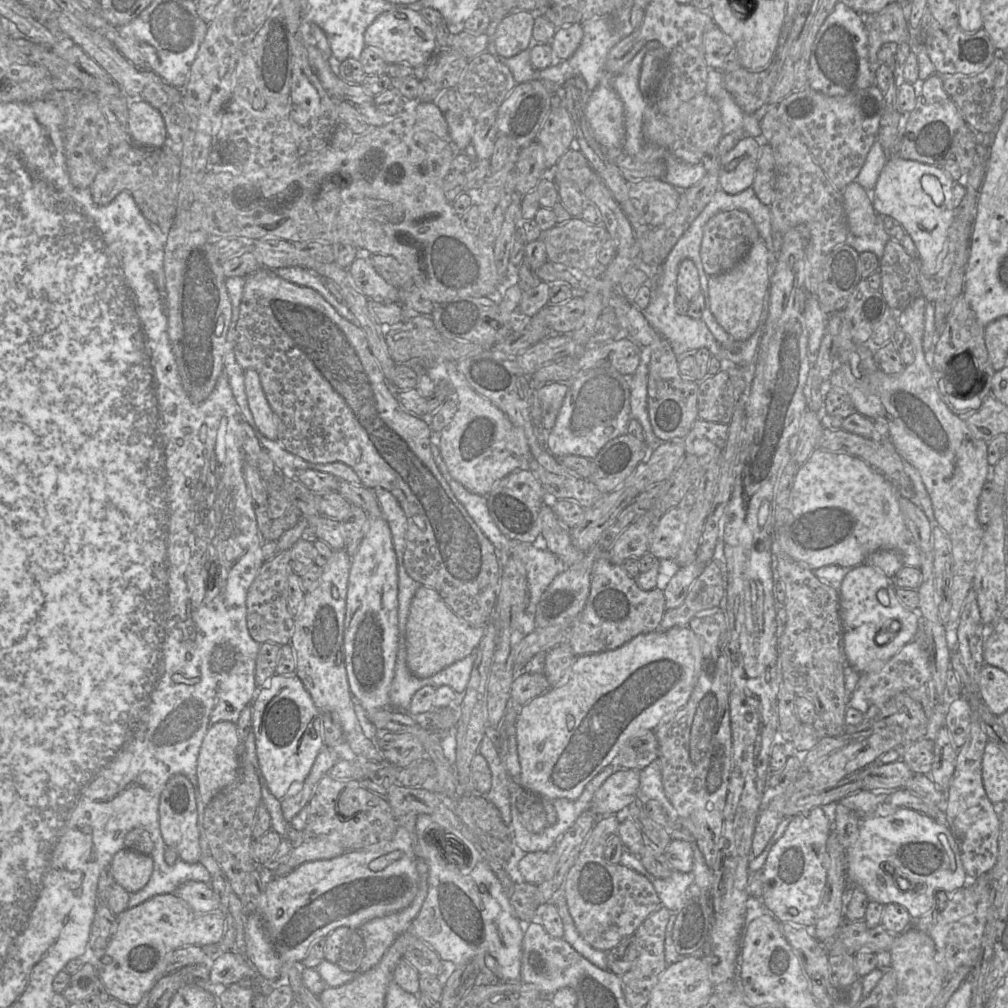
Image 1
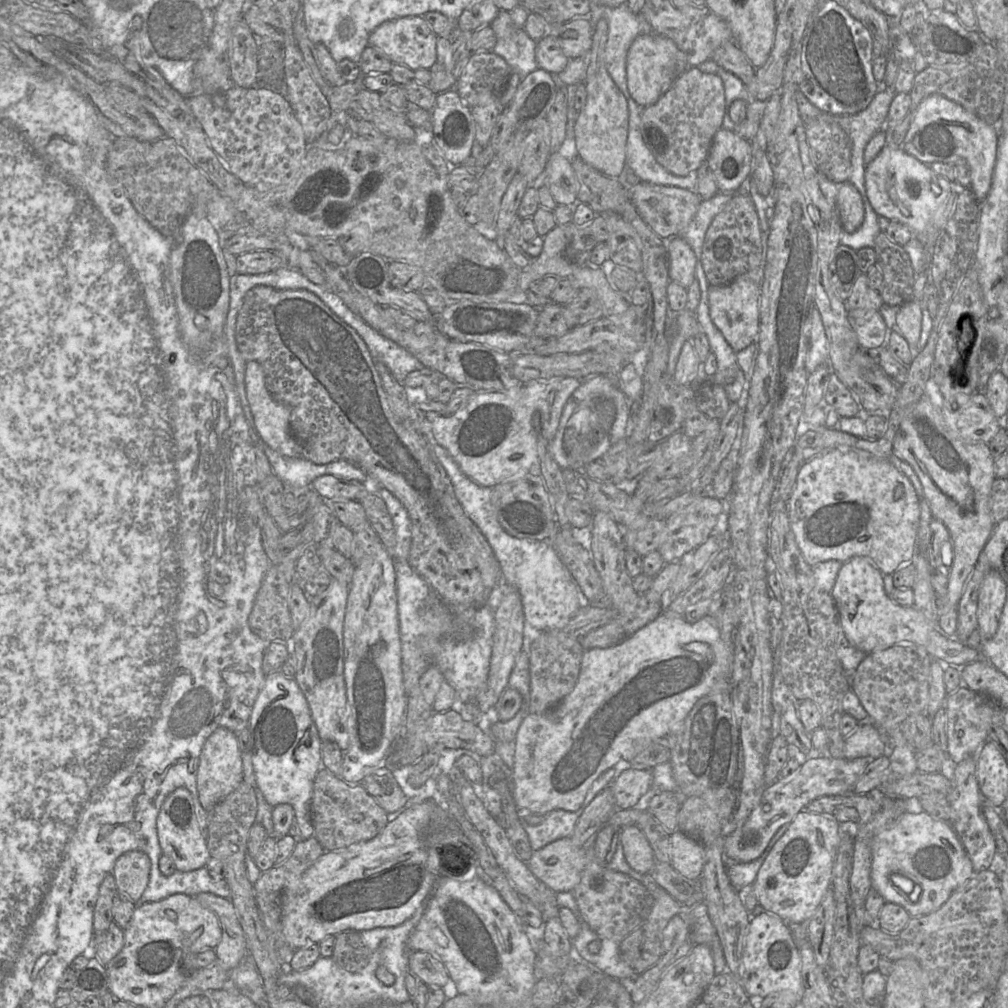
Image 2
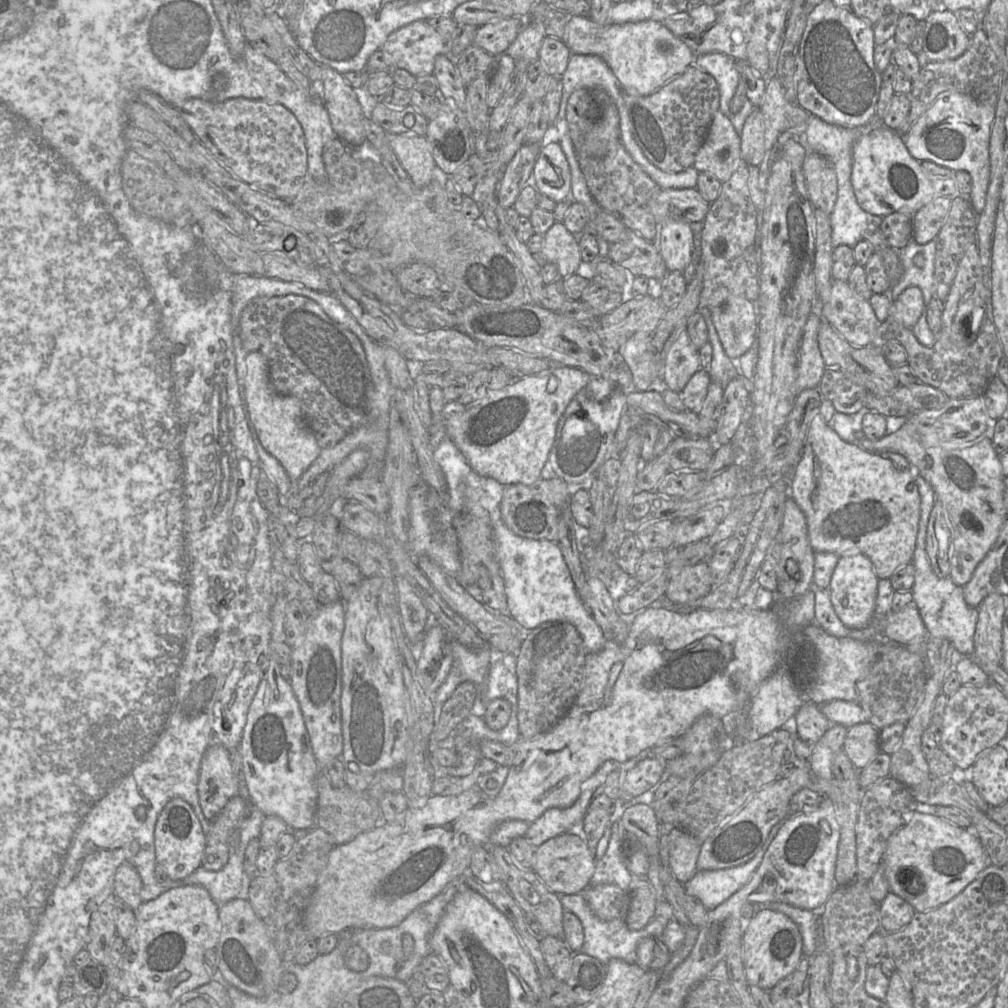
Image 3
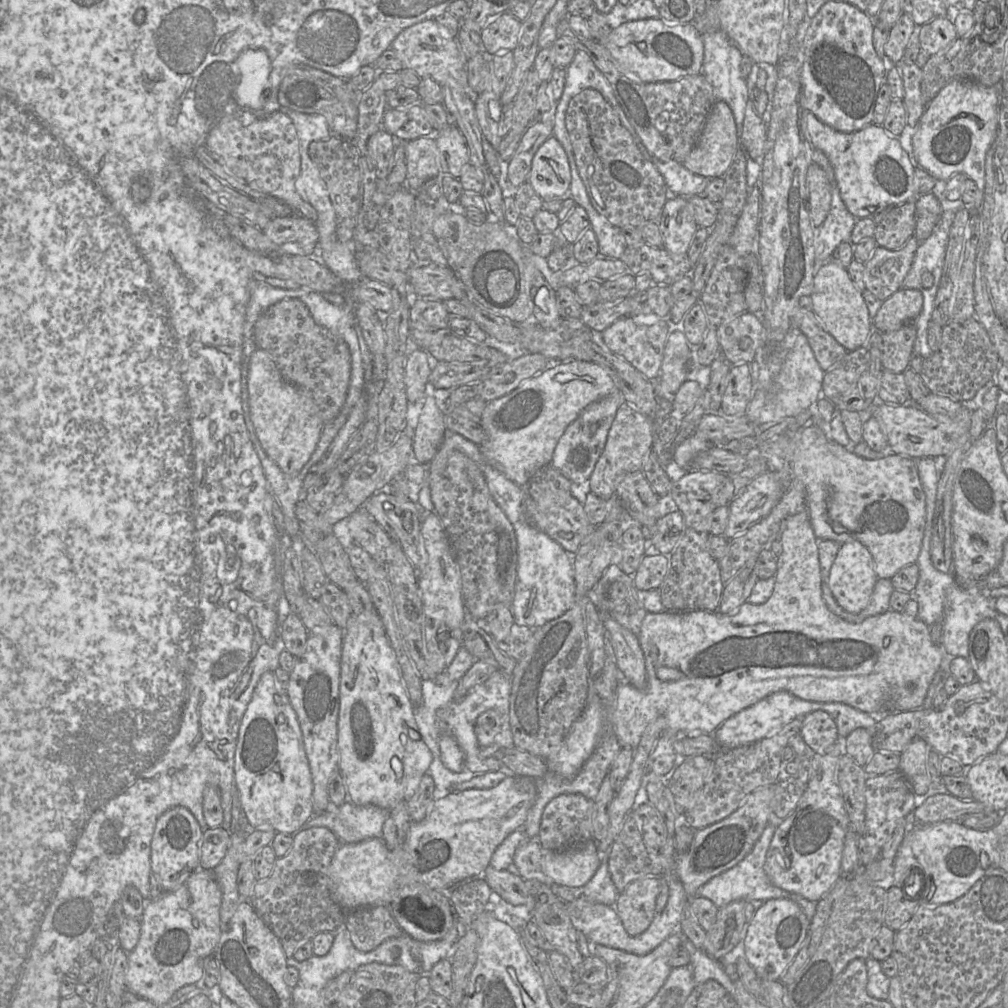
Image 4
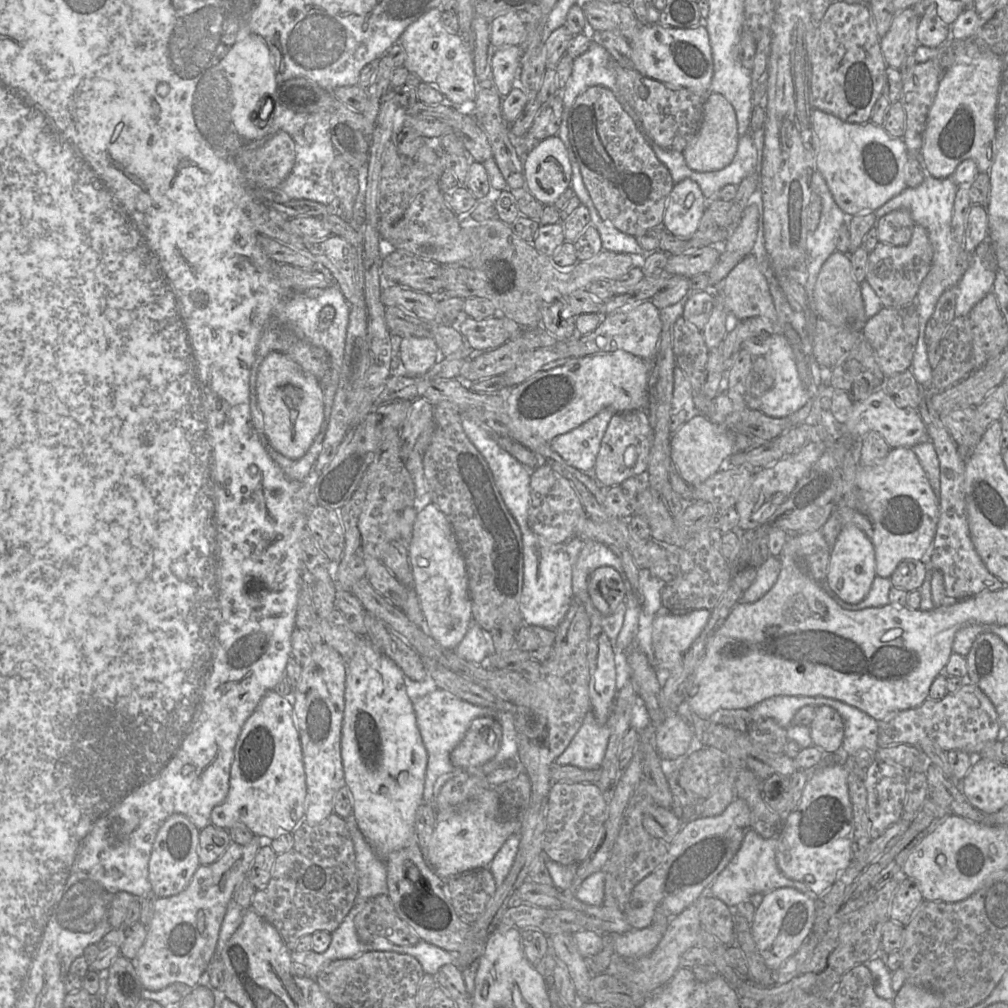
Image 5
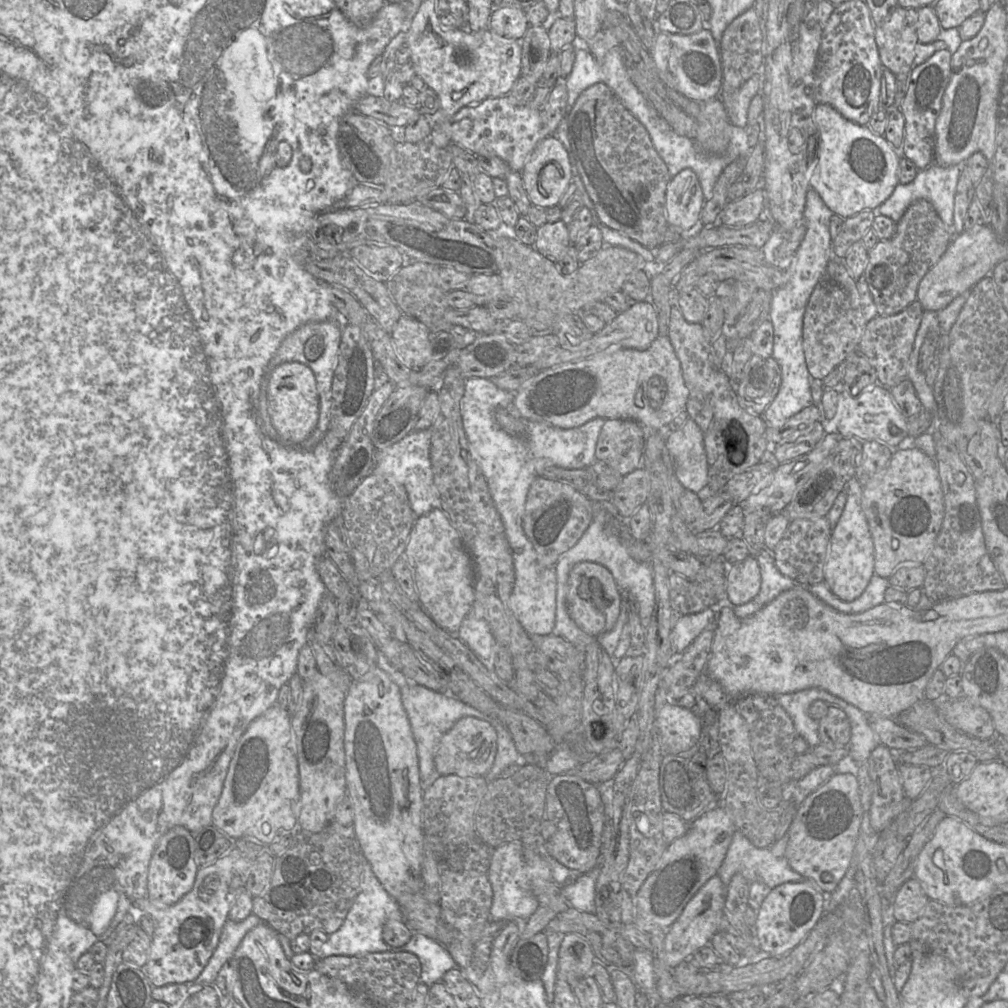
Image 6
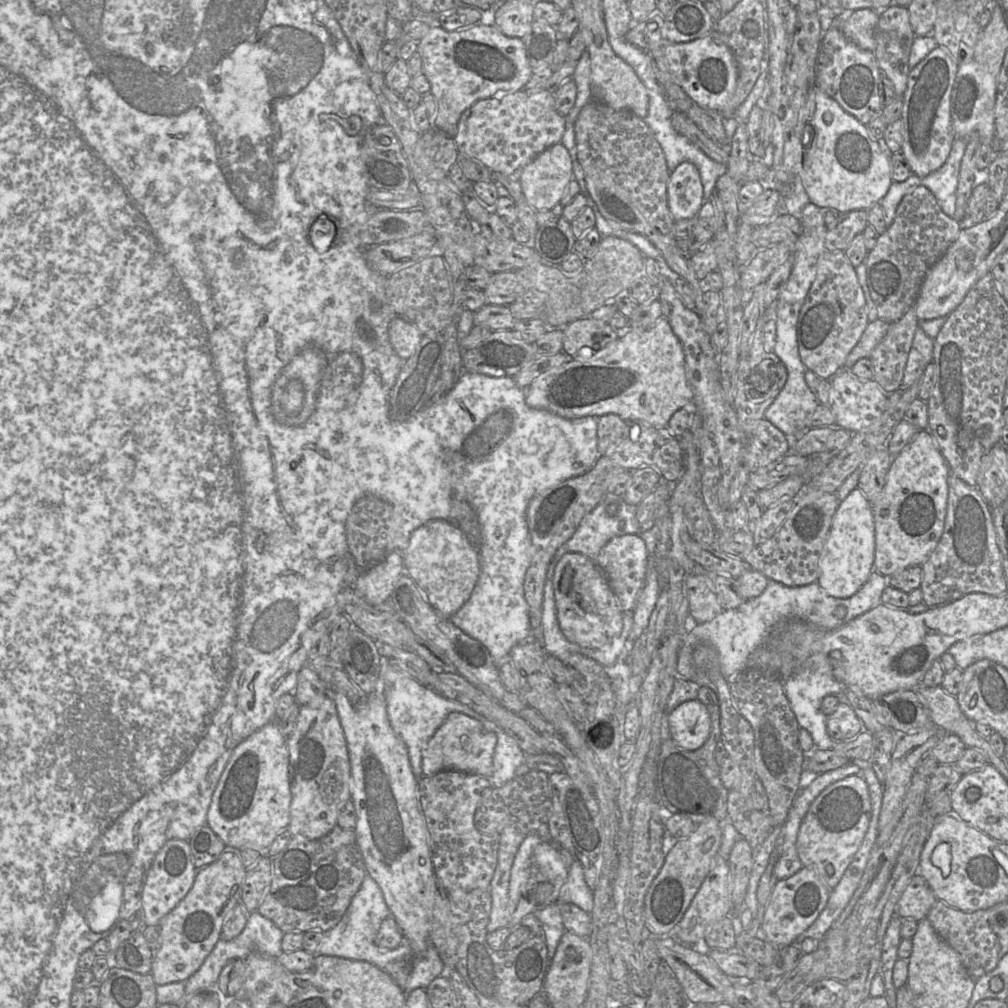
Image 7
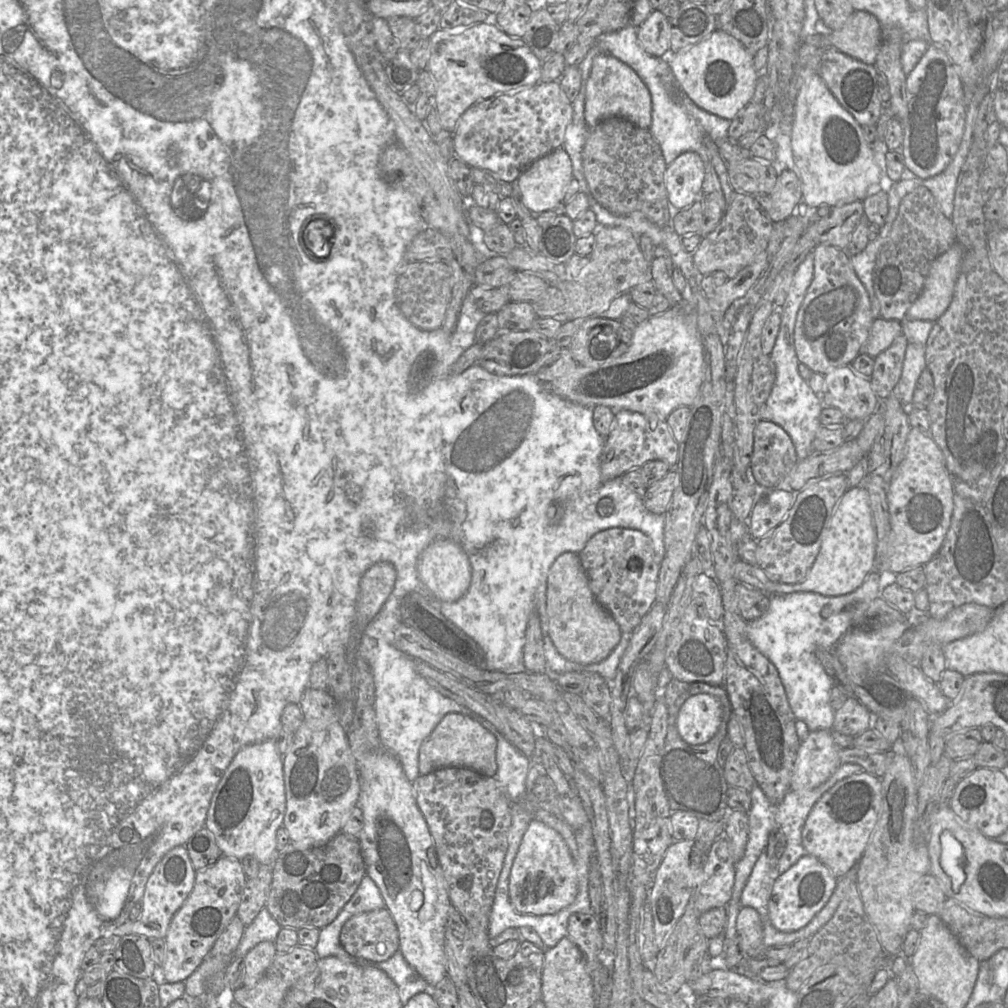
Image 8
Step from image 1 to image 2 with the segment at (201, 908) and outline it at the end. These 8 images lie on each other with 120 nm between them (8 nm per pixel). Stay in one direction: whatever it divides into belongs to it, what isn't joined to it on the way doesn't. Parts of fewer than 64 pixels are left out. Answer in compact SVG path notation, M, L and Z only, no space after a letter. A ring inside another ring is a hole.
M200 893L195 898L204 908L212 911L219 920L222 938L215 948L217 962L225 970L234 969L248 953L247 939L234 905L229 898L211 893Z

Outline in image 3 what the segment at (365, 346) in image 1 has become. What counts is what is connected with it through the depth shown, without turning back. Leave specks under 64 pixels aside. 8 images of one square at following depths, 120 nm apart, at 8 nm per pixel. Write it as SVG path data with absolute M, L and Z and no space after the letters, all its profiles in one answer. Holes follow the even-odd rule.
M295 294L255 298L243 310L240 326L240 337L246 352L259 352L265 356L269 377L276 392L285 396L295 396L300 400L304 420L309 430L314 434L321 449L333 447L352 430L364 425L368 421L372 411L374 383L363 345L352 331L331 319L315 301Z

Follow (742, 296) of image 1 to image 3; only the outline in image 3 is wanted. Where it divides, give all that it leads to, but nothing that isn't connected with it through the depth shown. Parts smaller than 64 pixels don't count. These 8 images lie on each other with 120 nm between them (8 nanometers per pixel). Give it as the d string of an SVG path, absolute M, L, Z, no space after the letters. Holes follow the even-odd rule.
M744 298L730 299L711 310L711 319L722 347L731 360L738 360L757 342L754 302Z

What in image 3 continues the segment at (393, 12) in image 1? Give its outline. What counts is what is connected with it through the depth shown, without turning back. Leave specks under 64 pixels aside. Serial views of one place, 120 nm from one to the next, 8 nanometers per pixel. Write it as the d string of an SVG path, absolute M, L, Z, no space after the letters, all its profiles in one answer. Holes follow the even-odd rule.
M424 20L414 21L395 30L380 50L393 58L397 68L415 77L433 74L437 55L450 55L450 47Z

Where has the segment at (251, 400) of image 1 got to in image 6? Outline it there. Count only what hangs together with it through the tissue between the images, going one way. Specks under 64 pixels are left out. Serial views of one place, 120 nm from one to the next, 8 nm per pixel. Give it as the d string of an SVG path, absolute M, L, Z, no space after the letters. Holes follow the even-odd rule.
M286 362L267 369L261 384L259 410L261 423L270 437L279 437L285 444L301 444L306 441L316 428L319 417L318 393L312 370L299 362Z

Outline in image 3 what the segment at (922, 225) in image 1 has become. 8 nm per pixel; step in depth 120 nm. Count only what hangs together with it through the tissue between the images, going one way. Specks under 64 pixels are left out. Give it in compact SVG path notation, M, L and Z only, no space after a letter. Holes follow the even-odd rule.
M880 126L870 133L861 135L852 148L851 184L858 205L869 215L885 217L899 212L914 215L920 208L939 197L957 196L955 178L931 179L924 173L921 162L915 160L907 150L903 136L885 126ZM908 287L890 306L889 318L912 329L923 310L923 295L918 287Z

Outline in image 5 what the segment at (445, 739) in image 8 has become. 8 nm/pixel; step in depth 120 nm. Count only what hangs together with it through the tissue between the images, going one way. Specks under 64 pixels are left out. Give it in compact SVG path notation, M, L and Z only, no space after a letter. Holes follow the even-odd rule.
M474 719L462 741L451 752L451 763L461 769L477 769L497 754L502 739L502 727L494 719Z

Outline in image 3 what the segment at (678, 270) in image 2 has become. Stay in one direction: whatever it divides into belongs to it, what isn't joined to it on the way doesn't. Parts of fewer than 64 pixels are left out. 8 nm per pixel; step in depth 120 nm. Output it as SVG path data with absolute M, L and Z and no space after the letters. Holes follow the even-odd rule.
M669 220L659 226L659 251L668 272L681 272L692 260L694 233L685 222Z

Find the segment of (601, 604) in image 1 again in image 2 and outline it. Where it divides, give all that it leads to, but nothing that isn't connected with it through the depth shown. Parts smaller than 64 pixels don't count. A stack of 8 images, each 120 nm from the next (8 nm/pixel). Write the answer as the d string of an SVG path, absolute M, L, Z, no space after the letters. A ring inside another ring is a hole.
M594 511L591 533L591 555L599 573L605 594L611 600L611 607L616 610L616 617L608 624L596 628L578 639L584 650L592 648L608 648L655 620L662 612L660 602L650 602L643 594L633 588L633 578L625 565L626 546L623 541L623 528L607 513Z

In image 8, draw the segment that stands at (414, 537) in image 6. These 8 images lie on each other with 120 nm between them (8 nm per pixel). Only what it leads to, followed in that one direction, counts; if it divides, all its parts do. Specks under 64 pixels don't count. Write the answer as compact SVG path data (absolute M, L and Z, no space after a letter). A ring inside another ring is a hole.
M438 538L431 542L420 555L418 575L424 588L438 602L453 602L462 597L471 582L471 567L462 546L450 538Z

